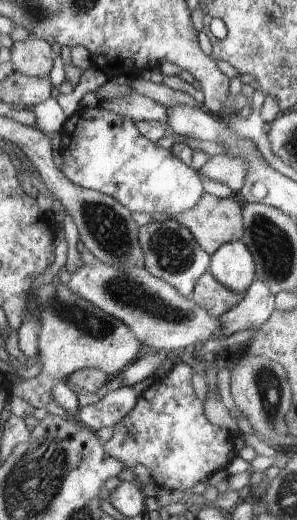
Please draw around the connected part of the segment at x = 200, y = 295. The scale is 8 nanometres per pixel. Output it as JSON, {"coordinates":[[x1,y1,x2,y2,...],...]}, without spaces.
{"coordinates":[[207,270,199,278,194,288,194,294,190,296,190,299,207,310,211,316,220,317,239,304,245,295,246,291,235,292,227,288,211,274,211,271]]}

